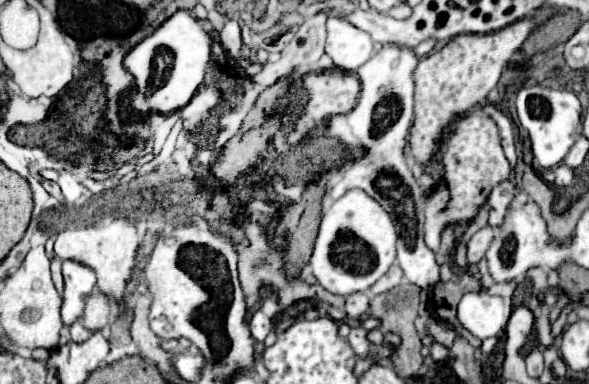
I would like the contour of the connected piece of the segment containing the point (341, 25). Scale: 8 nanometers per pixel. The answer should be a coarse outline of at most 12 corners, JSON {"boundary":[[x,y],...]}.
{"boundary":[[328,17],[326,55],[356,71],[374,55],[370,35]]}

